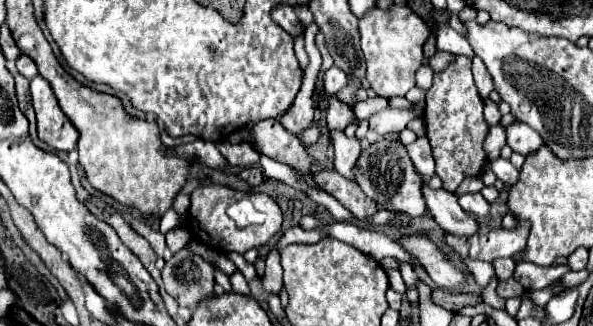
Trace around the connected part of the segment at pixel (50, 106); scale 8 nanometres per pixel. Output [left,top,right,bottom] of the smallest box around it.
[31,77,79,151]

